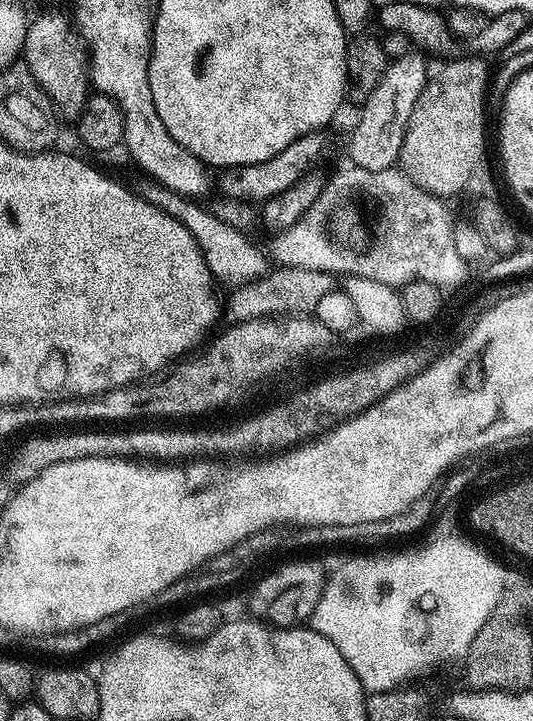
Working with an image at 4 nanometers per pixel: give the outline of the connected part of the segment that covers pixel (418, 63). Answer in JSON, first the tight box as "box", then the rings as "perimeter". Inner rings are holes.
{"box":[350,52,430,172],"perimeter":[[[415,52],[397,57],[389,63],[378,86],[364,100],[360,122],[350,144],[351,163],[355,167],[380,172],[390,167],[393,159],[400,156],[410,115],[429,78],[430,71],[426,68],[423,56]]]}

